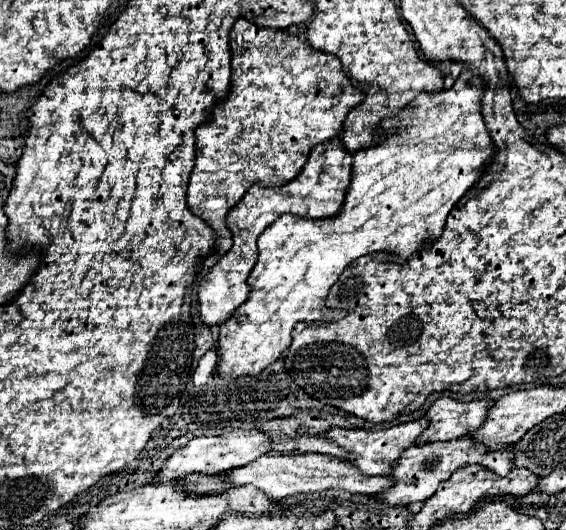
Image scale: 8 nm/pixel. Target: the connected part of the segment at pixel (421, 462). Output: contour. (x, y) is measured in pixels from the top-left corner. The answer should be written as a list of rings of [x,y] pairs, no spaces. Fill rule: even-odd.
[[[468,436],[448,440],[448,442],[428,442],[428,444],[420,444],[420,446],[410,446],[394,468],[392,488],[384,490],[376,498],[380,498],[386,504],[392,504],[392,506],[424,504],[436,492],[440,482],[448,480],[456,468],[464,468],[468,464],[478,464],[486,470],[492,470],[498,476],[506,476],[510,470],[514,470],[514,446],[504,446],[500,450],[488,450],[484,444],[474,442]]]

